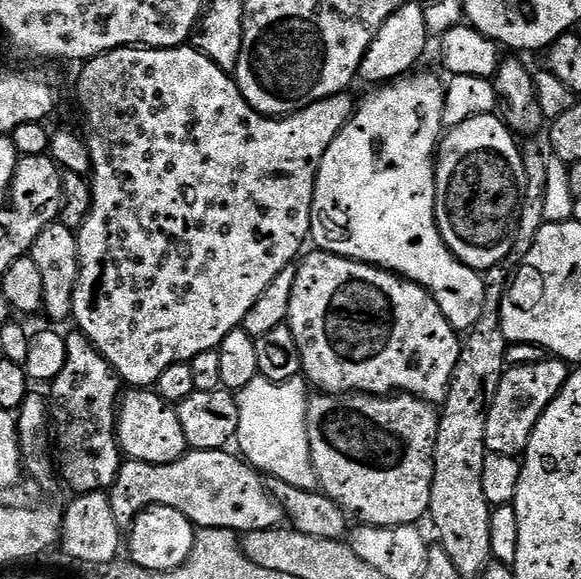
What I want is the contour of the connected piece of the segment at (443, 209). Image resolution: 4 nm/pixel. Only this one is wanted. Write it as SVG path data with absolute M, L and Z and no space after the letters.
M490 114L488 116L467 118L467 122L459 122L459 126L450 128L444 133L443 139L439 144L439 155L436 157L435 167L437 169L437 229L441 232L443 242L453 251L454 256L458 260L463 261L469 268L486 270L497 265L502 265L513 248L514 229L518 222L518 211L522 203L523 184L519 179L519 174L524 170L524 162L518 137L514 135L509 125L505 123L500 115Z

